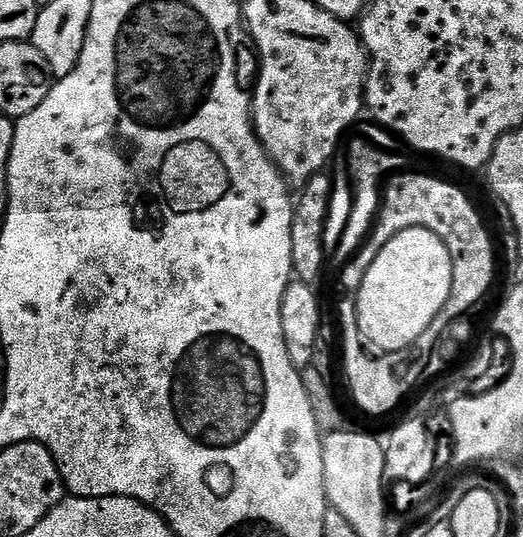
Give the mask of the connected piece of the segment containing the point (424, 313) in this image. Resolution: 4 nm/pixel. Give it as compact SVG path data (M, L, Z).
M405 229L382 248L380 255L376 255L372 267L368 267L364 275L364 283L356 290L358 329L370 345L372 343L376 348L383 349L380 350L383 354L398 355L401 349L406 349L409 345L411 348L426 334L428 323L438 318L440 307L444 307L444 303L453 292L454 268L448 255L448 247L444 247L444 243L432 231Z

